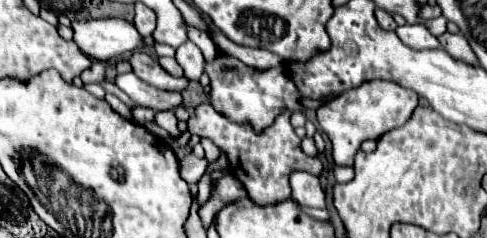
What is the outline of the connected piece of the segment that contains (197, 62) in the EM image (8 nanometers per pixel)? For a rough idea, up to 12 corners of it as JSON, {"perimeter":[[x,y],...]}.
{"perimeter":[[187,41],[177,49],[177,61],[191,81],[203,75],[203,53]]}

